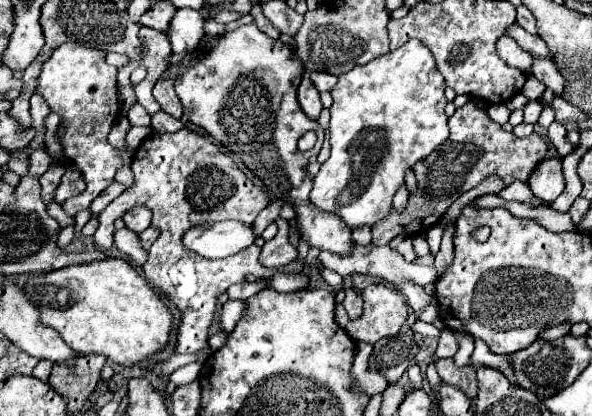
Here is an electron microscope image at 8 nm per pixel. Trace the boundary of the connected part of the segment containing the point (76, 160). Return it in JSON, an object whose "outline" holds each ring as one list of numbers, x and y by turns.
{"outline":[[67,41,61,47,57,47,55,53,43,63,41,73,39,73,37,93,41,93,45,97,45,101,49,103,51,111,55,111,61,117,61,125,57,129,57,139,59,139,59,143,63,147,63,155,69,161,69,165,75,167,83,175,83,179,87,183,87,189,81,195,75,195,75,197,67,199,61,205,63,211,69,217,75,217,81,209,89,209,91,201,113,183,117,167,121,167,127,161,131,161,131,157,133,157,133,151,121,153,121,151,113,149,107,143,107,135,109,135,115,119,119,117,119,109,121,109,119,99,117,99,117,79,115,79,115,75,117,75,117,69,105,63,105,53,103,51,85,47,83,43,75,43,75,41]]}

